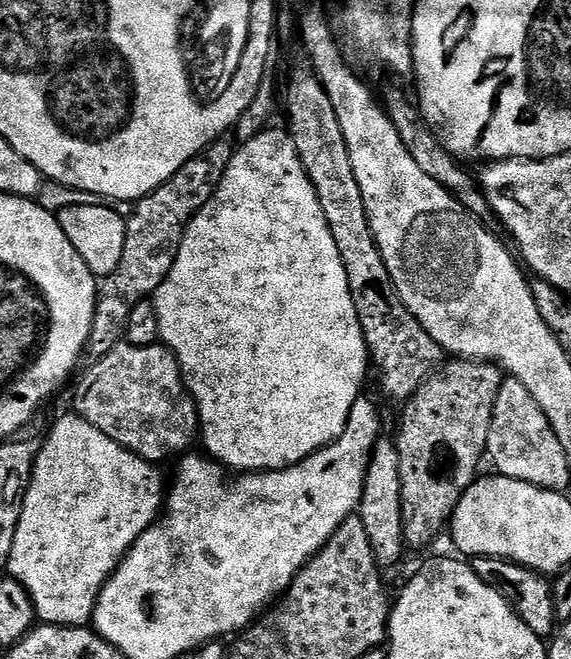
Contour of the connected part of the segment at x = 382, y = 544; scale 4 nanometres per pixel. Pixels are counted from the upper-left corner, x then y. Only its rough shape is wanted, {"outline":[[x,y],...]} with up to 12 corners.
{"outline":[[392,438],[368,457],[358,515],[376,565],[406,553]]}

